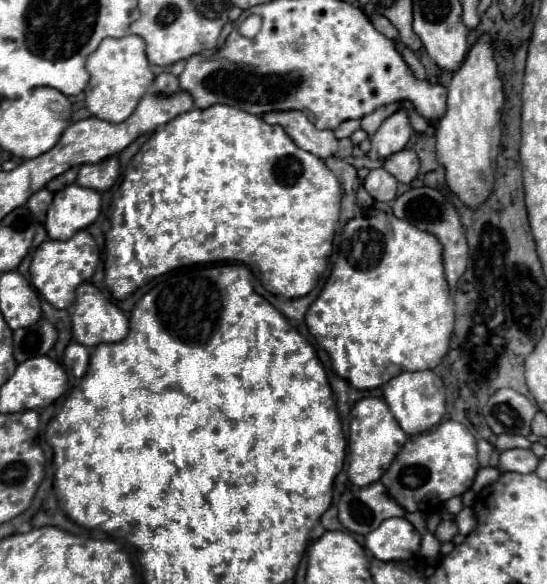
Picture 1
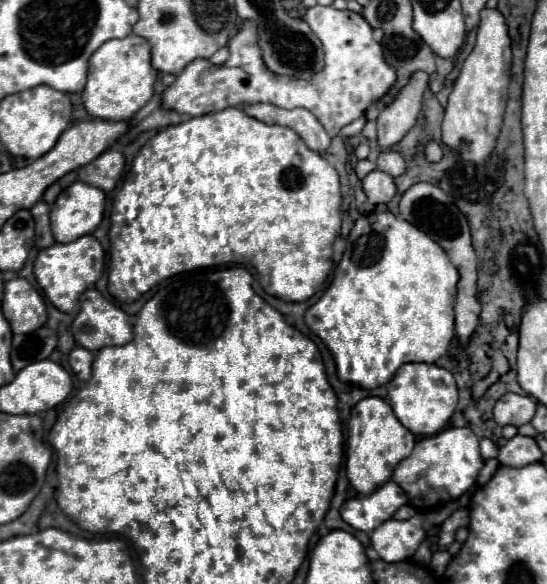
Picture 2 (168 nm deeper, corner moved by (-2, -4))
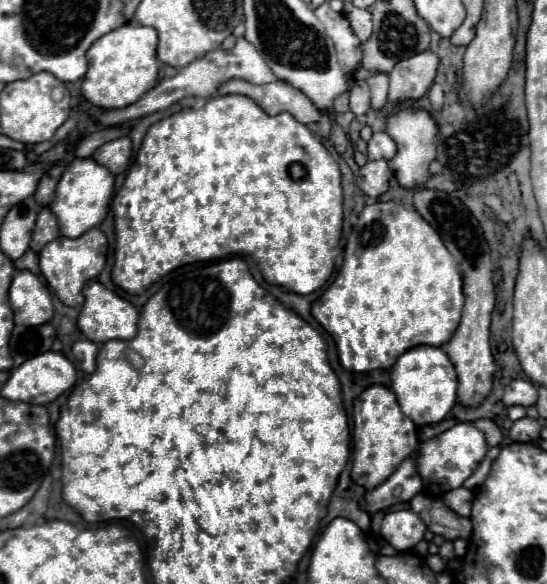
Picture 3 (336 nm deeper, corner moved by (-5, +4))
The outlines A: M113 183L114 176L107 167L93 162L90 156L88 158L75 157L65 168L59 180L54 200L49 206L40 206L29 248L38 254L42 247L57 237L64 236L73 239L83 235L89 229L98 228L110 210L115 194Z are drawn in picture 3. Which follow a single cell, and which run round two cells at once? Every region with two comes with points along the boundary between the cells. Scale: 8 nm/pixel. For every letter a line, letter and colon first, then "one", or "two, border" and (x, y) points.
A: two, border (49, 206), (55, 215), (60, 235)

